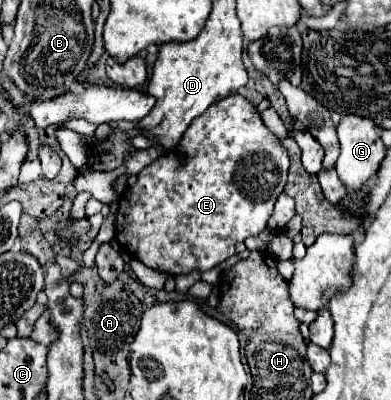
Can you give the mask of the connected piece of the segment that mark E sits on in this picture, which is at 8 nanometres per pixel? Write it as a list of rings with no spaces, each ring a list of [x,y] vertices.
[[[239,93],[229,95],[229,97],[221,99],[219,103],[215,103],[211,109],[207,109],[207,113],[203,113],[203,117],[197,117],[191,123],[191,127],[183,133],[177,149],[169,151],[167,155],[163,155],[157,161],[153,161],[151,165],[147,165],[139,173],[137,183],[121,193],[119,209],[117,209],[117,221],[115,221],[115,239],[119,241],[123,251],[127,251],[131,257],[139,259],[141,263],[145,263],[151,269],[157,269],[157,271],[163,271],[163,273],[171,273],[171,275],[189,273],[193,269],[209,271],[209,269],[217,267],[219,263],[223,263],[225,259],[233,257],[237,243],[243,243],[251,235],[259,235],[267,227],[267,221],[269,221],[269,217],[273,213],[273,205],[275,205],[277,197],[283,193],[283,189],[285,189],[287,169],[289,169],[289,157],[287,157],[287,153],[283,153],[283,147],[277,143],[277,137],[263,125],[261,115],[257,113],[257,107],[253,103],[249,103],[245,97],[241,97]]]

